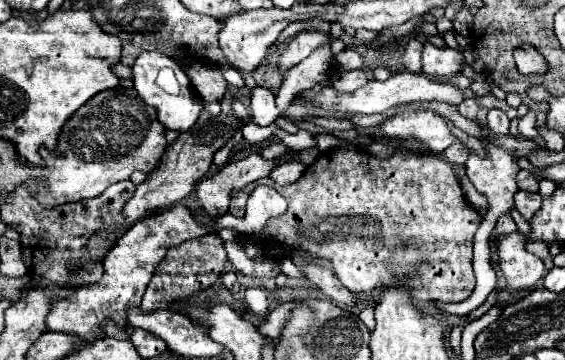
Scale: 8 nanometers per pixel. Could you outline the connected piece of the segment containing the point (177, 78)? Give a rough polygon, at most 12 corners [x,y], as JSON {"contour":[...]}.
{"contour":[[160,52],[136,58],[134,88],[168,130],[184,132],[204,102]]}

